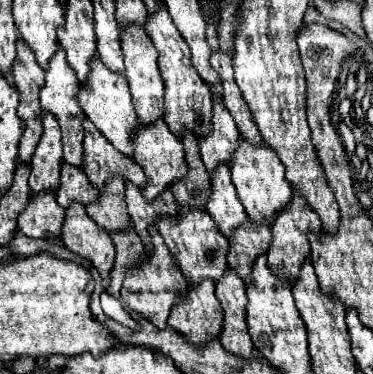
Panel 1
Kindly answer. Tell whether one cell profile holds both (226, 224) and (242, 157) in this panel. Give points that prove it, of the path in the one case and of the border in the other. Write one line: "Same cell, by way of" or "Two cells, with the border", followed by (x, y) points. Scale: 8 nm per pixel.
Two cells, with the border (228, 163), (231, 181), (237, 190), (237, 195), (247, 212), (248, 218)

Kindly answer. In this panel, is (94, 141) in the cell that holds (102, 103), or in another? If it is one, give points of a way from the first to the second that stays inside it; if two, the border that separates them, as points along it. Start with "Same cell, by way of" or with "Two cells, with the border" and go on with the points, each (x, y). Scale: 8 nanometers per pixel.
Two cells, with the border (86, 116), (103, 133), (115, 149), (132, 157)

